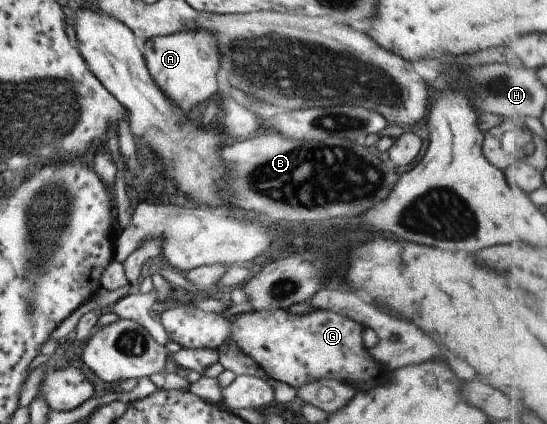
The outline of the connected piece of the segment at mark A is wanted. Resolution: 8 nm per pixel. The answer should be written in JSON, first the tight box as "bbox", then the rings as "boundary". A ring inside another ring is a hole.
{"bbox":[140,28,219,111],"boundary":[[[198,28],[199,31],[179,32],[171,37],[152,37],[140,42],[141,54],[153,75],[153,81],[169,95],[175,103],[181,103],[185,111],[193,109],[197,103],[205,101],[217,91],[217,69],[219,61],[214,39],[207,30]]]}

